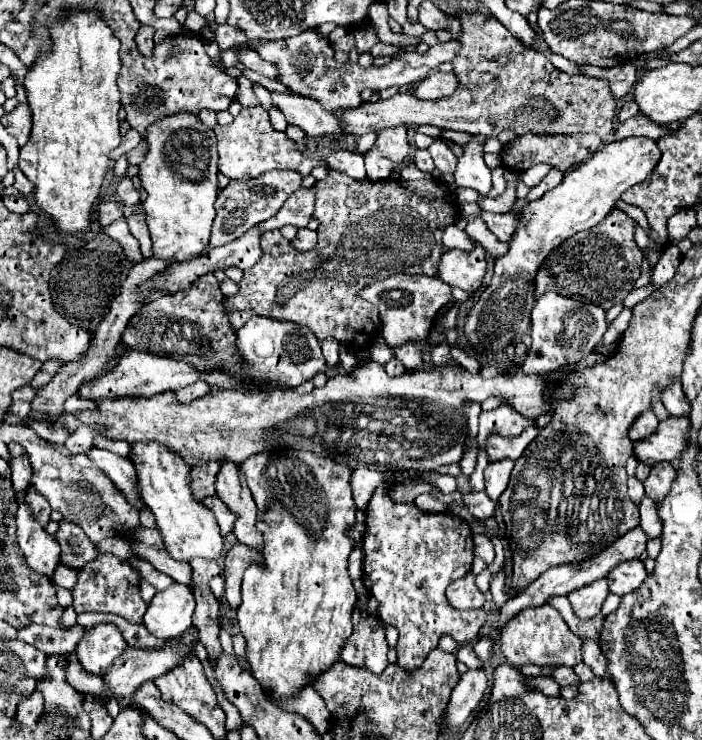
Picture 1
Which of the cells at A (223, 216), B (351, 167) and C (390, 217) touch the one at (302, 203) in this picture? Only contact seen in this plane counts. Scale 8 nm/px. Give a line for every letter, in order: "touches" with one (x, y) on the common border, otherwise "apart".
A: touches (279, 208)
B: apart
C: touches (314, 200)

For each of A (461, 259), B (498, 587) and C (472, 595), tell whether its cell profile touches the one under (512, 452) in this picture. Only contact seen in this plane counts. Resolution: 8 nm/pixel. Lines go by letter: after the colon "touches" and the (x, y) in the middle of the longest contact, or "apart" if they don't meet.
A: apart
B: apart
C: apart

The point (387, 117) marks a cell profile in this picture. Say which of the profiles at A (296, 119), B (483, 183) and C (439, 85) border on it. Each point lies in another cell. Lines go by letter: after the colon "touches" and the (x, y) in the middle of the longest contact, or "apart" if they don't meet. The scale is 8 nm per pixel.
A: touches (339, 123)
B: touches (481, 134)
C: touches (443, 96)

